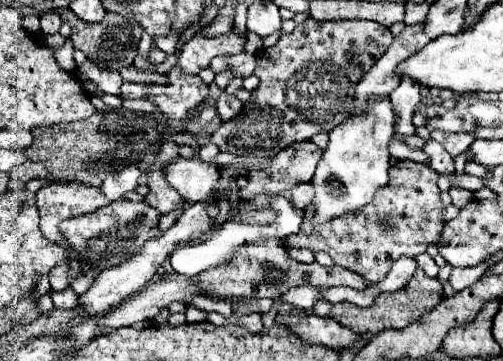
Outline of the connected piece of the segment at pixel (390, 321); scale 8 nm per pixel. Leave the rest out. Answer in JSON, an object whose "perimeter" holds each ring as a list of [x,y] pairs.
{"perimeter":[[[420,269],[416,271],[416,275],[412,277],[412,281],[406,285],[406,289],[396,291],[396,293],[382,293],[376,303],[368,309],[362,309],[354,303],[342,301],[342,303],[334,303],[330,309],[332,319],[336,319],[340,325],[352,329],[354,333],[364,333],[364,335],[376,335],[384,329],[404,329],[406,325],[418,321],[424,313],[432,311],[438,303],[442,301],[442,283],[436,277],[428,277],[426,273],[422,273]]]}

